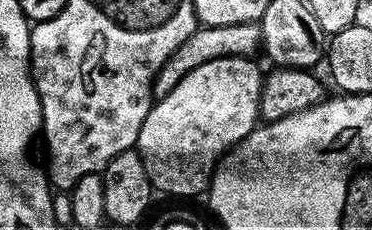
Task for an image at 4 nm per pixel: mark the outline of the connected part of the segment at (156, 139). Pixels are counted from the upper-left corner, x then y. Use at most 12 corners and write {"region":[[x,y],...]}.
{"region":[[211,59],[154,100],[149,184],[204,194],[257,128],[263,69]]}

